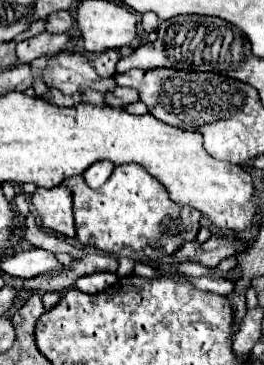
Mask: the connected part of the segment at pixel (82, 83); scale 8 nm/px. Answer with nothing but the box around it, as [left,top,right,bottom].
[44,51,116,95]

